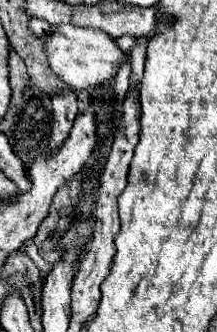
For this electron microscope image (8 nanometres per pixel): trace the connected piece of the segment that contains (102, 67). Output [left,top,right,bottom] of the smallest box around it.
[46,25,128,89]

